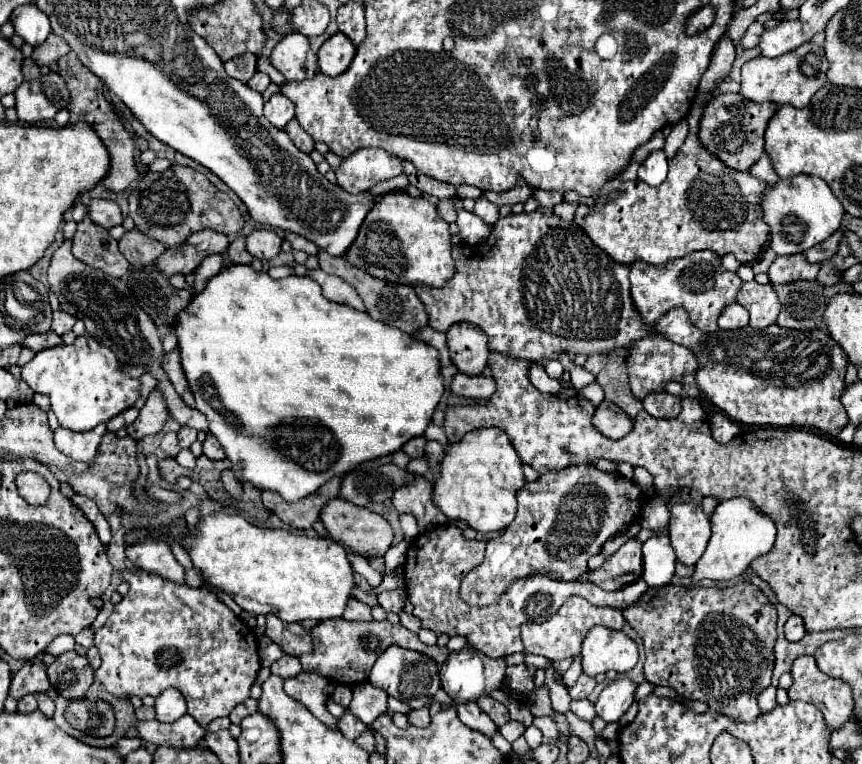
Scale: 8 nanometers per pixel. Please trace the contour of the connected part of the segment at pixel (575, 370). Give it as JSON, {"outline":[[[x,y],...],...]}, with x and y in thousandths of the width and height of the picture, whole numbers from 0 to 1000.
{"outline":[[[653,463],[648,471],[653,474],[655,484],[660,484],[660,490],[662,490],[662,505],[667,510],[674,510],[674,508],[679,508],[679,503],[688,503],[690,500],[690,492],[686,487],[681,487],[676,479],[669,479],[665,471],[660,471],[658,463]]]}

